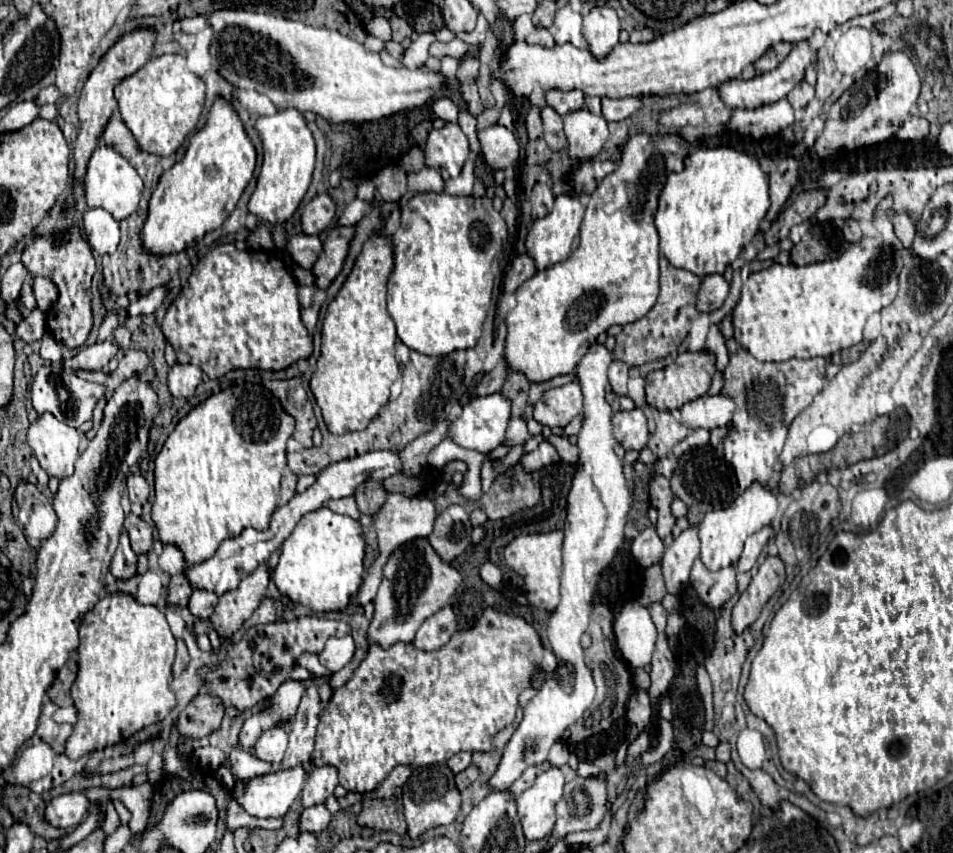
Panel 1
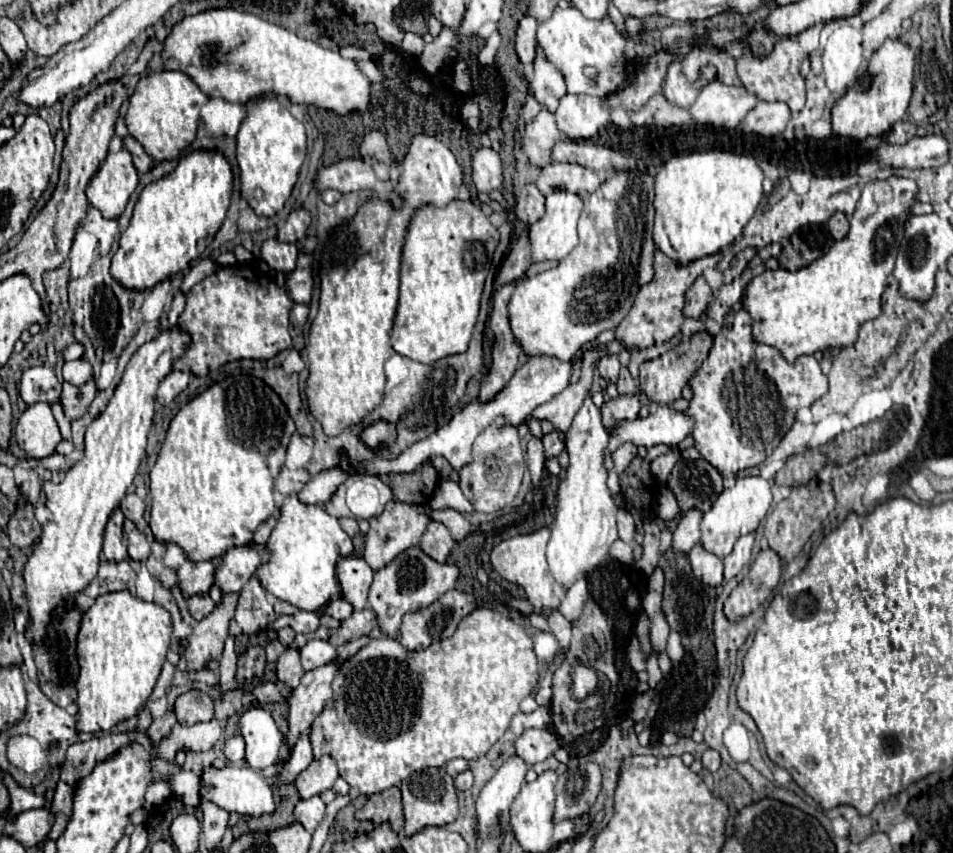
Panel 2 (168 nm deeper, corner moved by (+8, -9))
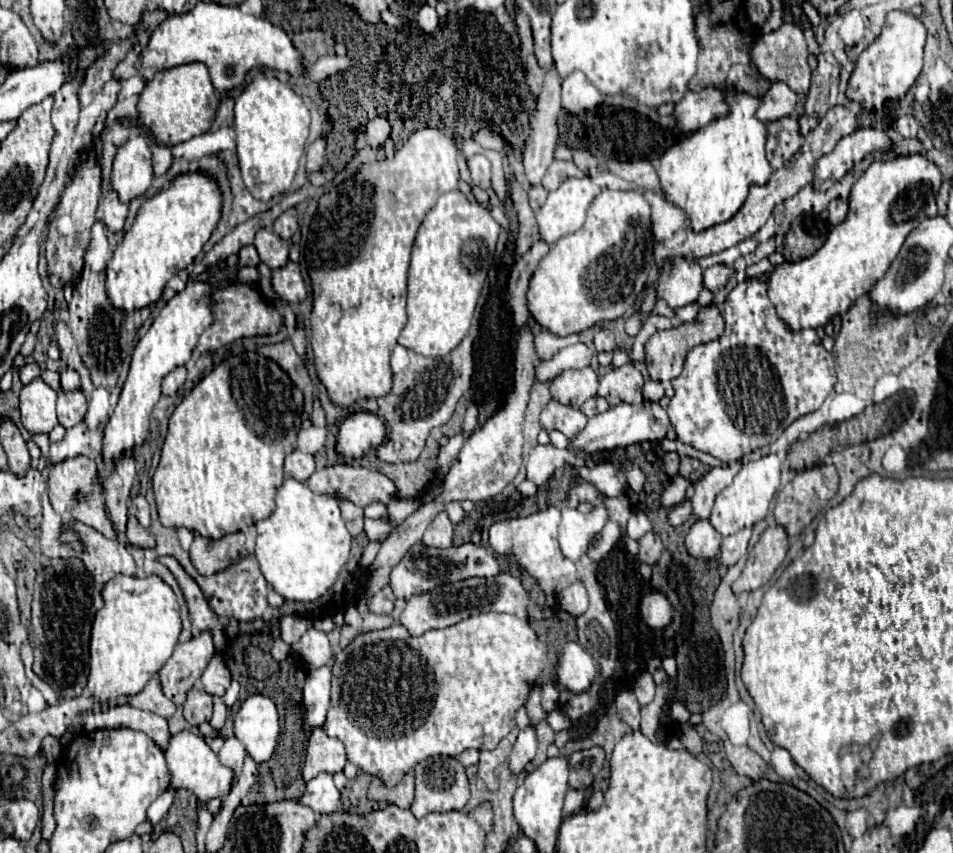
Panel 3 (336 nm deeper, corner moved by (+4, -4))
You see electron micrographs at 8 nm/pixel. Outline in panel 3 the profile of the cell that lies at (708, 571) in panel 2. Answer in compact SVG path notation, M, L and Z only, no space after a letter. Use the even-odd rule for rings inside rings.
M698 519L686 535L686 549L692 553L692 557L714 559L720 551L720 533L708 519Z

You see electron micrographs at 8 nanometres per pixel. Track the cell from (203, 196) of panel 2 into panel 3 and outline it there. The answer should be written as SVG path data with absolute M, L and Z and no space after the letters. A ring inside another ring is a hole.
M204 173L176 177L172 185L148 199L134 225L124 233L106 269L106 293L114 309L136 311L150 307L162 297L166 283L186 269L202 251L220 219L220 189Z

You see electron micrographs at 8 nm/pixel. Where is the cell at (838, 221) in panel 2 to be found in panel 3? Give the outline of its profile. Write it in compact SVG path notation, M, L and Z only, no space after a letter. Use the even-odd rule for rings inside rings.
M842 199L830 201L830 205L828 205L828 223L838 225L840 221L844 221L846 213L848 213L848 203L846 201L842 201Z

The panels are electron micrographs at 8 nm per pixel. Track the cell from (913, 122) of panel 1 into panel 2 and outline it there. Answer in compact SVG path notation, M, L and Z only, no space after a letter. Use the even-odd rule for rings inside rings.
M900 120L892 126L892 130L886 134L886 140L890 144L906 144L908 140L912 140L916 136L916 126L912 122Z

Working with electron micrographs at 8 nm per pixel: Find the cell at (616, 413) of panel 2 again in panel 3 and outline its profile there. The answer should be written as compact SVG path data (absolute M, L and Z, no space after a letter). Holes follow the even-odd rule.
M634 365L612 367L600 377L598 395L604 397L612 407L618 403L640 403L644 377Z

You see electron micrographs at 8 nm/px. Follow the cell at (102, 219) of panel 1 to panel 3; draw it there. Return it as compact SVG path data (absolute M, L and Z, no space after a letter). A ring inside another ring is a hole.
M110 187L102 188L99 209L104 221L106 221L106 227L112 233L122 231L124 221L128 217L128 203L122 203L114 189Z

